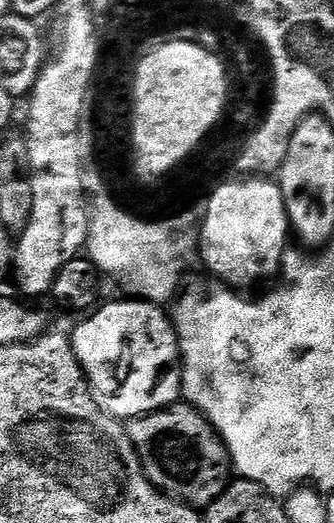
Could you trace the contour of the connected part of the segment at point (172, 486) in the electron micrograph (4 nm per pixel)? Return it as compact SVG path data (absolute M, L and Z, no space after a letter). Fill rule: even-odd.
M179 402L150 416L138 416L125 429L142 460L146 476L163 492L191 506L205 506L220 498L230 484L230 451L210 419L191 404Z

